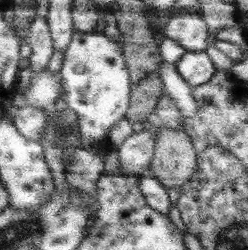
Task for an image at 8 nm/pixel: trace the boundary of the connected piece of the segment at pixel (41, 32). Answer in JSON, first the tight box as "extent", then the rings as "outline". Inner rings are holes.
{"extent":[19,16,54,74],"outline":[[[35,16],[29,28],[23,31],[19,39],[26,39],[24,42],[31,48],[29,62],[33,74],[47,68],[51,57],[54,55],[54,42],[46,18]]]}

